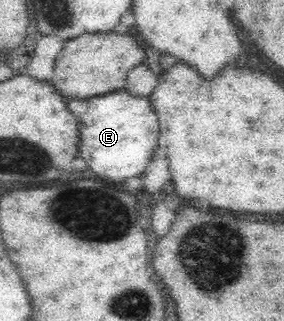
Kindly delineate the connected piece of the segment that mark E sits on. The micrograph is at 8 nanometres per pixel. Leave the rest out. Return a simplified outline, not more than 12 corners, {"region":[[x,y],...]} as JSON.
{"region":[[95,96],[77,154],[113,182],[143,174],[159,138],[151,102]]}

